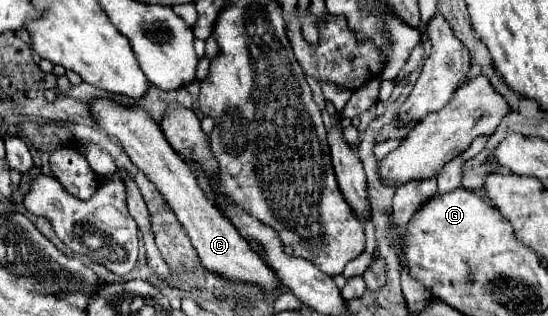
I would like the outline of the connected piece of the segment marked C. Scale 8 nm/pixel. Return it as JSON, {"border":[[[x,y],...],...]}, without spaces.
{"border":[[[110,99],[90,101],[90,105],[92,105],[92,113],[96,117],[98,127],[106,131],[110,137],[116,137],[118,141],[122,141],[122,147],[132,159],[132,163],[162,193],[164,201],[170,205],[170,209],[176,213],[178,221],[186,229],[202,265],[226,279],[256,283],[264,287],[268,293],[274,293],[276,285],[280,283],[274,271],[268,265],[264,265],[264,259],[256,251],[250,249],[250,245],[240,237],[240,233],[220,213],[220,209],[210,199],[206,199],[204,191],[200,189],[194,177],[192,167],[186,161],[182,161],[178,153],[174,153],[162,129],[150,119],[150,115],[142,107],[122,107]]]}

